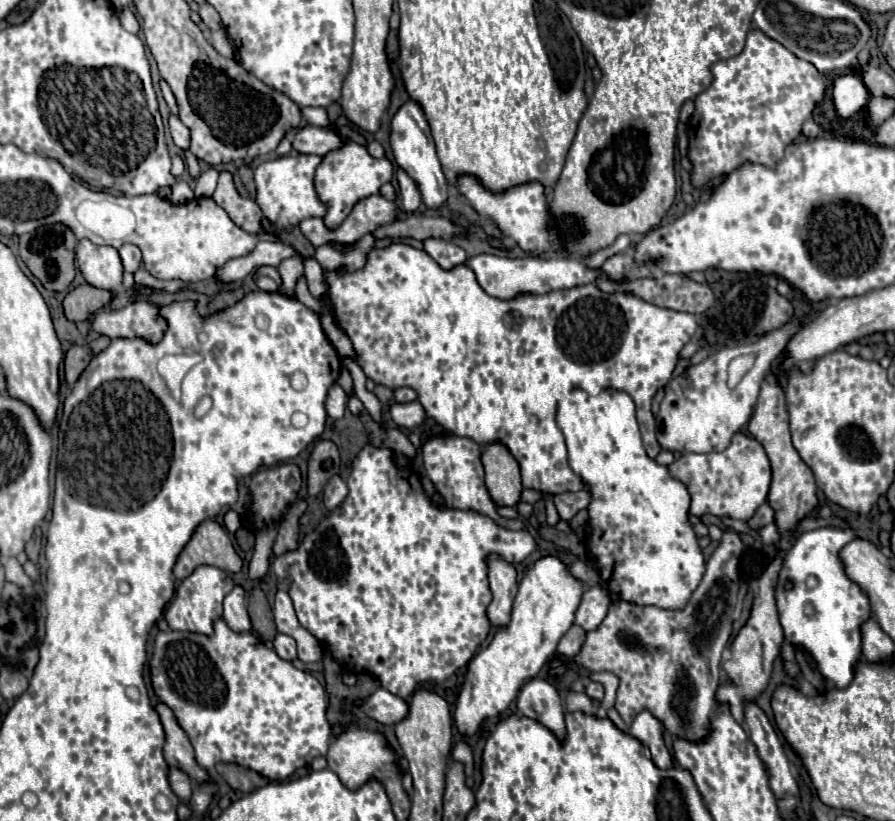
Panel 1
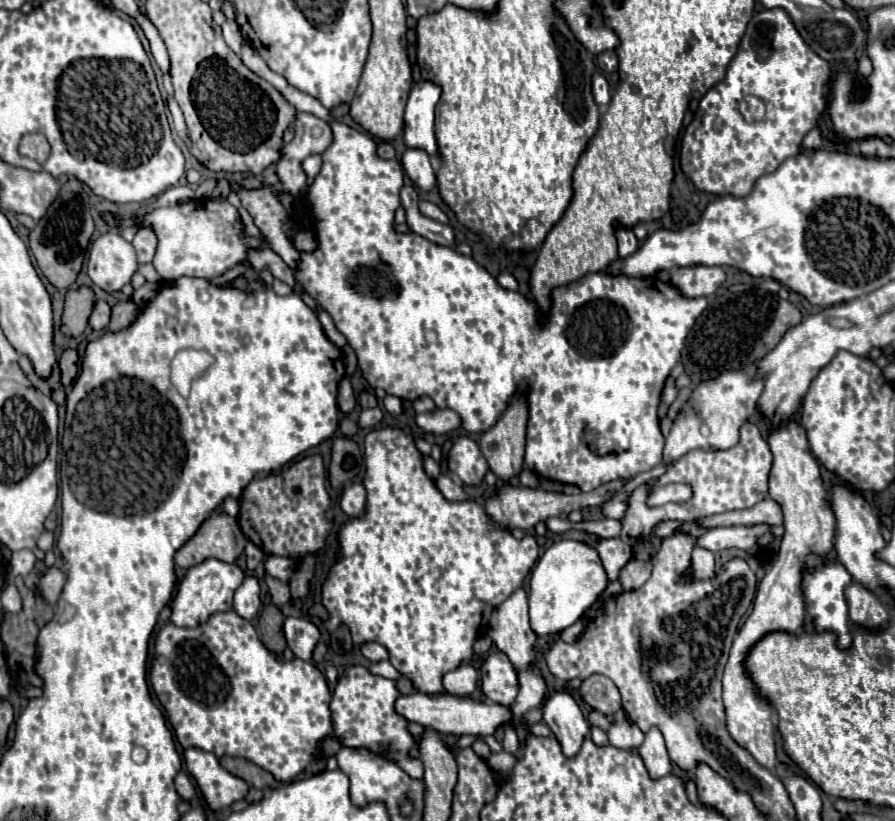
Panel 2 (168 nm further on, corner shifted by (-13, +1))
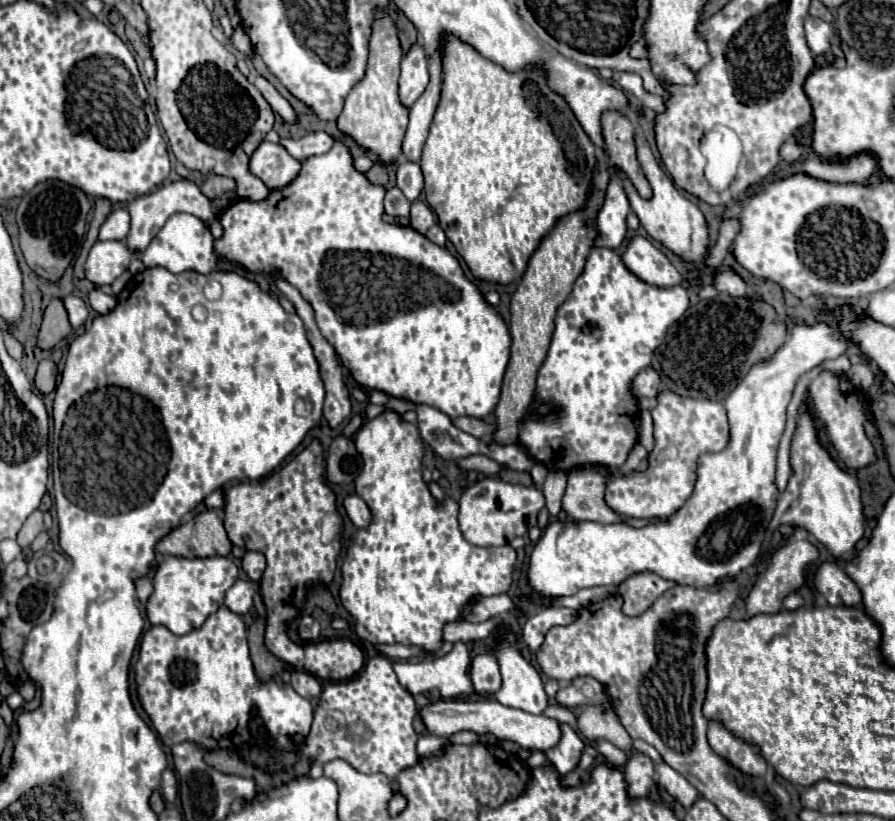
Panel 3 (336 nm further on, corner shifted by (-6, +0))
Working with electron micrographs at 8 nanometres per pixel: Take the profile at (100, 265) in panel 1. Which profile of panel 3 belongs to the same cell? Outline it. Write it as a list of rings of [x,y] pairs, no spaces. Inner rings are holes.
[[[96,241],[86,259],[86,279],[94,285],[112,285],[132,261],[122,241]]]

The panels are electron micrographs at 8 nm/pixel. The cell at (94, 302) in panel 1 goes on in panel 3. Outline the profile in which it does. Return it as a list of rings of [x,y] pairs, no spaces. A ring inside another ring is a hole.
[[[52,299],[44,311],[44,321],[42,321],[40,335],[38,335],[38,347],[40,349],[52,349],[70,331],[72,331],[72,327],[68,321],[68,311],[64,307],[64,301]]]

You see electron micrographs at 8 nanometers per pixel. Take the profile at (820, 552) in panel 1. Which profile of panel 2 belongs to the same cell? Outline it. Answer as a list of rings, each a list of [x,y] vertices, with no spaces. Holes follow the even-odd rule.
[[[825,560],[819,568],[815,568],[815,572],[807,574],[803,578],[803,596],[805,596],[805,608],[809,618],[815,622],[815,630],[823,632],[823,630],[833,630],[837,634],[837,642],[839,648],[847,648],[851,646],[851,632],[849,632],[849,612],[847,612],[847,600],[845,600],[845,586],[849,586],[853,582],[851,574],[839,564],[839,562],[829,562]]]

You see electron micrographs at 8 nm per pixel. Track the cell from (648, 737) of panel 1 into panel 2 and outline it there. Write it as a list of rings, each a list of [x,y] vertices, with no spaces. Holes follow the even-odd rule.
[[[651,728],[645,734],[645,742],[639,746],[639,754],[651,778],[663,778],[671,772],[671,760],[665,748],[665,740],[657,728]]]

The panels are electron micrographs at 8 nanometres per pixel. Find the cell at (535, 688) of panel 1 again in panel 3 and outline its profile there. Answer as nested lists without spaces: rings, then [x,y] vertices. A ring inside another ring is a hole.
[[[560,723],[560,729],[562,729],[560,743],[556,747],[548,749],[546,757],[556,767],[556,771],[560,775],[566,775],[566,773],[570,773],[578,765],[580,753],[584,749],[584,743],[582,743],[582,739],[578,737],[578,733],[570,725]]]

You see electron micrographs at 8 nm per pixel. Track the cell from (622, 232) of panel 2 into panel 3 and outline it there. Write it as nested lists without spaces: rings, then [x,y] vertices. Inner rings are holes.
[[[612,179],[606,191],[606,199],[602,209],[598,211],[596,227],[598,227],[598,247],[618,249],[626,239],[626,215],[630,211],[630,203],[620,179]]]

